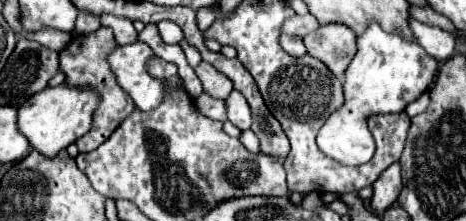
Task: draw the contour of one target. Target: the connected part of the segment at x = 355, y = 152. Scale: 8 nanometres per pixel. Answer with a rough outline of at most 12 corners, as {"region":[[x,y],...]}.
{"region":[[373,21],[319,149],[367,163],[367,117],[405,111],[435,81],[419,43]]}

